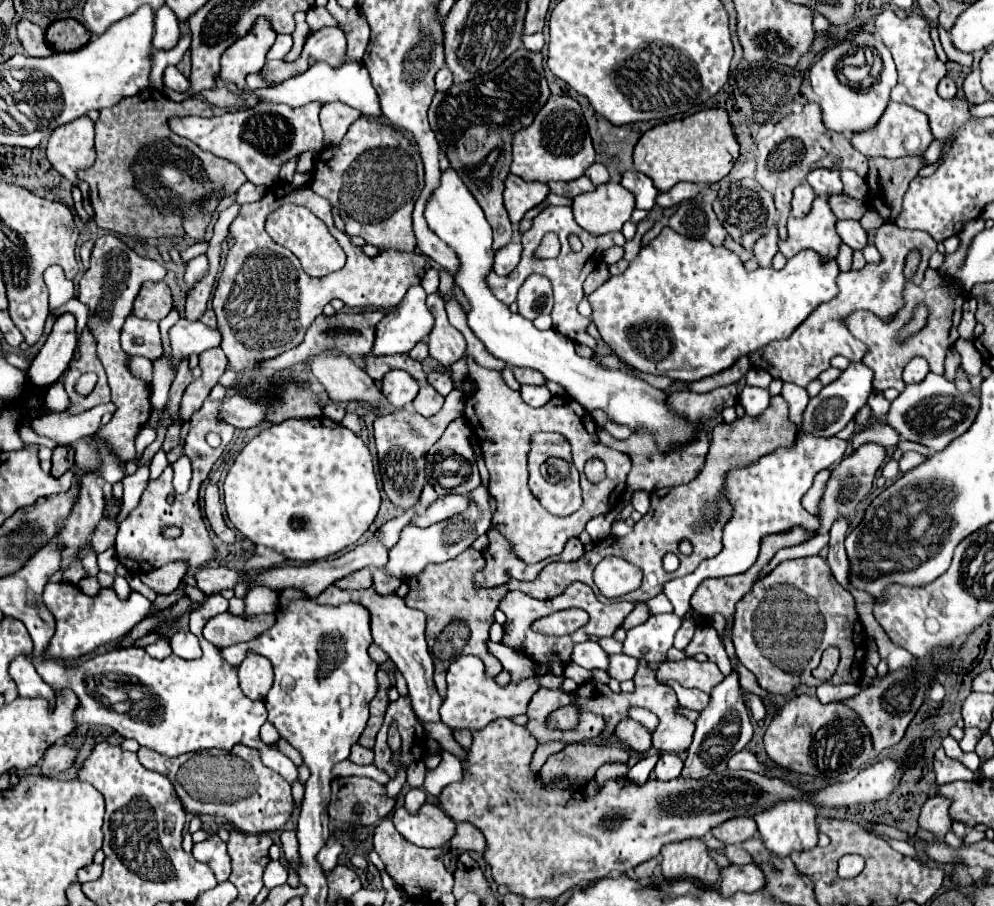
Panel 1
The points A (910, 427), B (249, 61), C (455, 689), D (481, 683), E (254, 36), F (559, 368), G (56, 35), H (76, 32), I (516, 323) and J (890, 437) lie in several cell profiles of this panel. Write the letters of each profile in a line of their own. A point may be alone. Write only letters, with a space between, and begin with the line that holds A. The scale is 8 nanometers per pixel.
A
B E
C D
F I
G H
J

